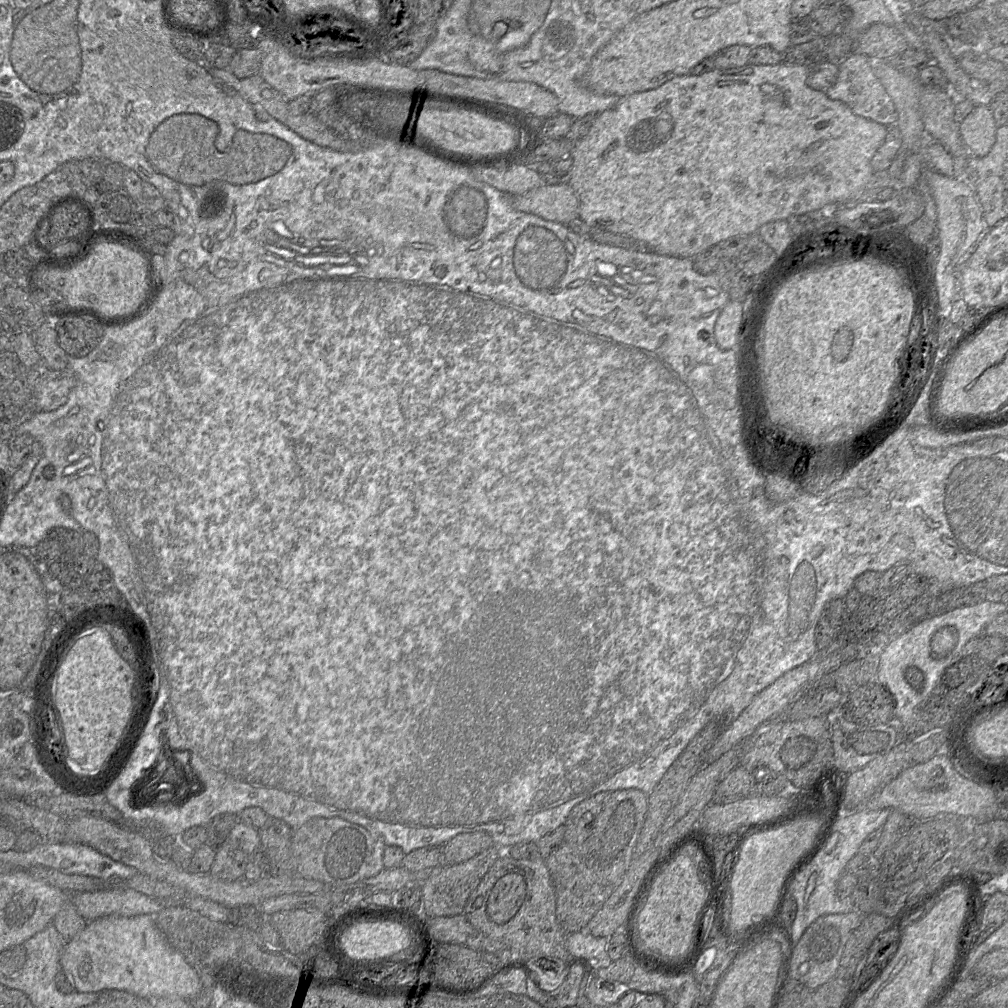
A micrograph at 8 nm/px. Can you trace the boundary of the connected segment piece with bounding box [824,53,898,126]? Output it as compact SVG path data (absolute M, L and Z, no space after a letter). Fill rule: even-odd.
M851 53L836 64L838 64L837 80L824 92L826 96L832 100L843 102L858 116L884 126L894 126L898 114L892 99L874 72L873 60L863 54Z

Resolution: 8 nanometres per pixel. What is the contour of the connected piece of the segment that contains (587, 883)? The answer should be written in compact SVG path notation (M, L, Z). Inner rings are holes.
M637 789L602 792L583 801L572 809L565 823L566 831L563 842L556 851L554 851L547 859L545 859L556 889L557 919L565 934L585 931L589 921L617 888L634 858L634 850L637 845L638 837L645 823L647 811L648 796L644 792Z

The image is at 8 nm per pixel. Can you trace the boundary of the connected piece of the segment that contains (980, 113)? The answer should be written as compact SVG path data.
M975 105L960 123L960 135L972 157L989 153L996 140L997 125L992 112L984 105Z

